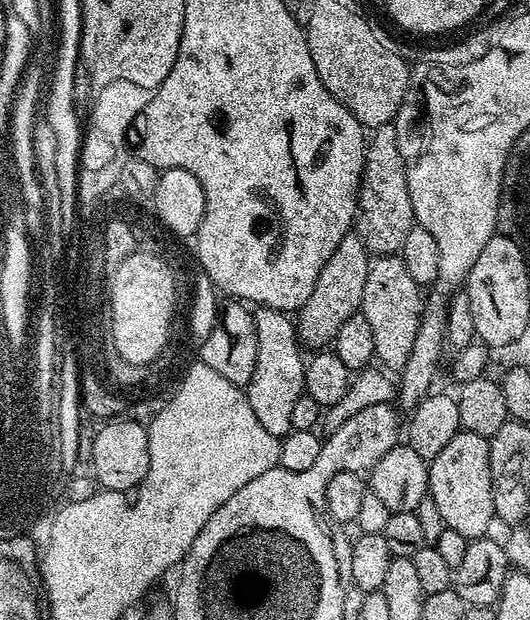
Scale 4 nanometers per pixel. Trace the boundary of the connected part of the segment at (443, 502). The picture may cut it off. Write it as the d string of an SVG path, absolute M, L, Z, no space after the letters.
M463 430L450 438L450 443L442 449L442 454L435 456L428 465L428 490L438 514L442 514L445 528L458 530L458 534L469 538L480 538L491 524L494 524L494 494L490 478L490 440Z

